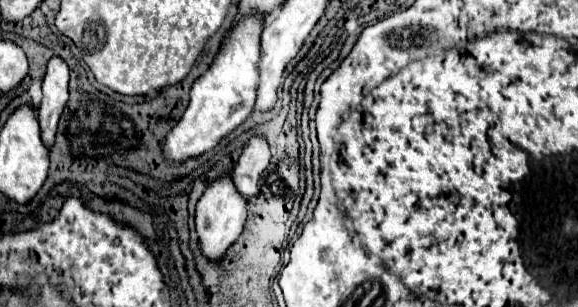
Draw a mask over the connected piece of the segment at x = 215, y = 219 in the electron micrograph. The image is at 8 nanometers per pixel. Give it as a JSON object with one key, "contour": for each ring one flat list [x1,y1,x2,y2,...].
{"contour":[[223,176,217,182,209,184,205,194,197,202,197,212,195,212,195,230,197,230,197,244,201,254,209,262,219,264,225,258,229,246,239,238,245,218,247,218,247,202,237,192,231,176]]}

